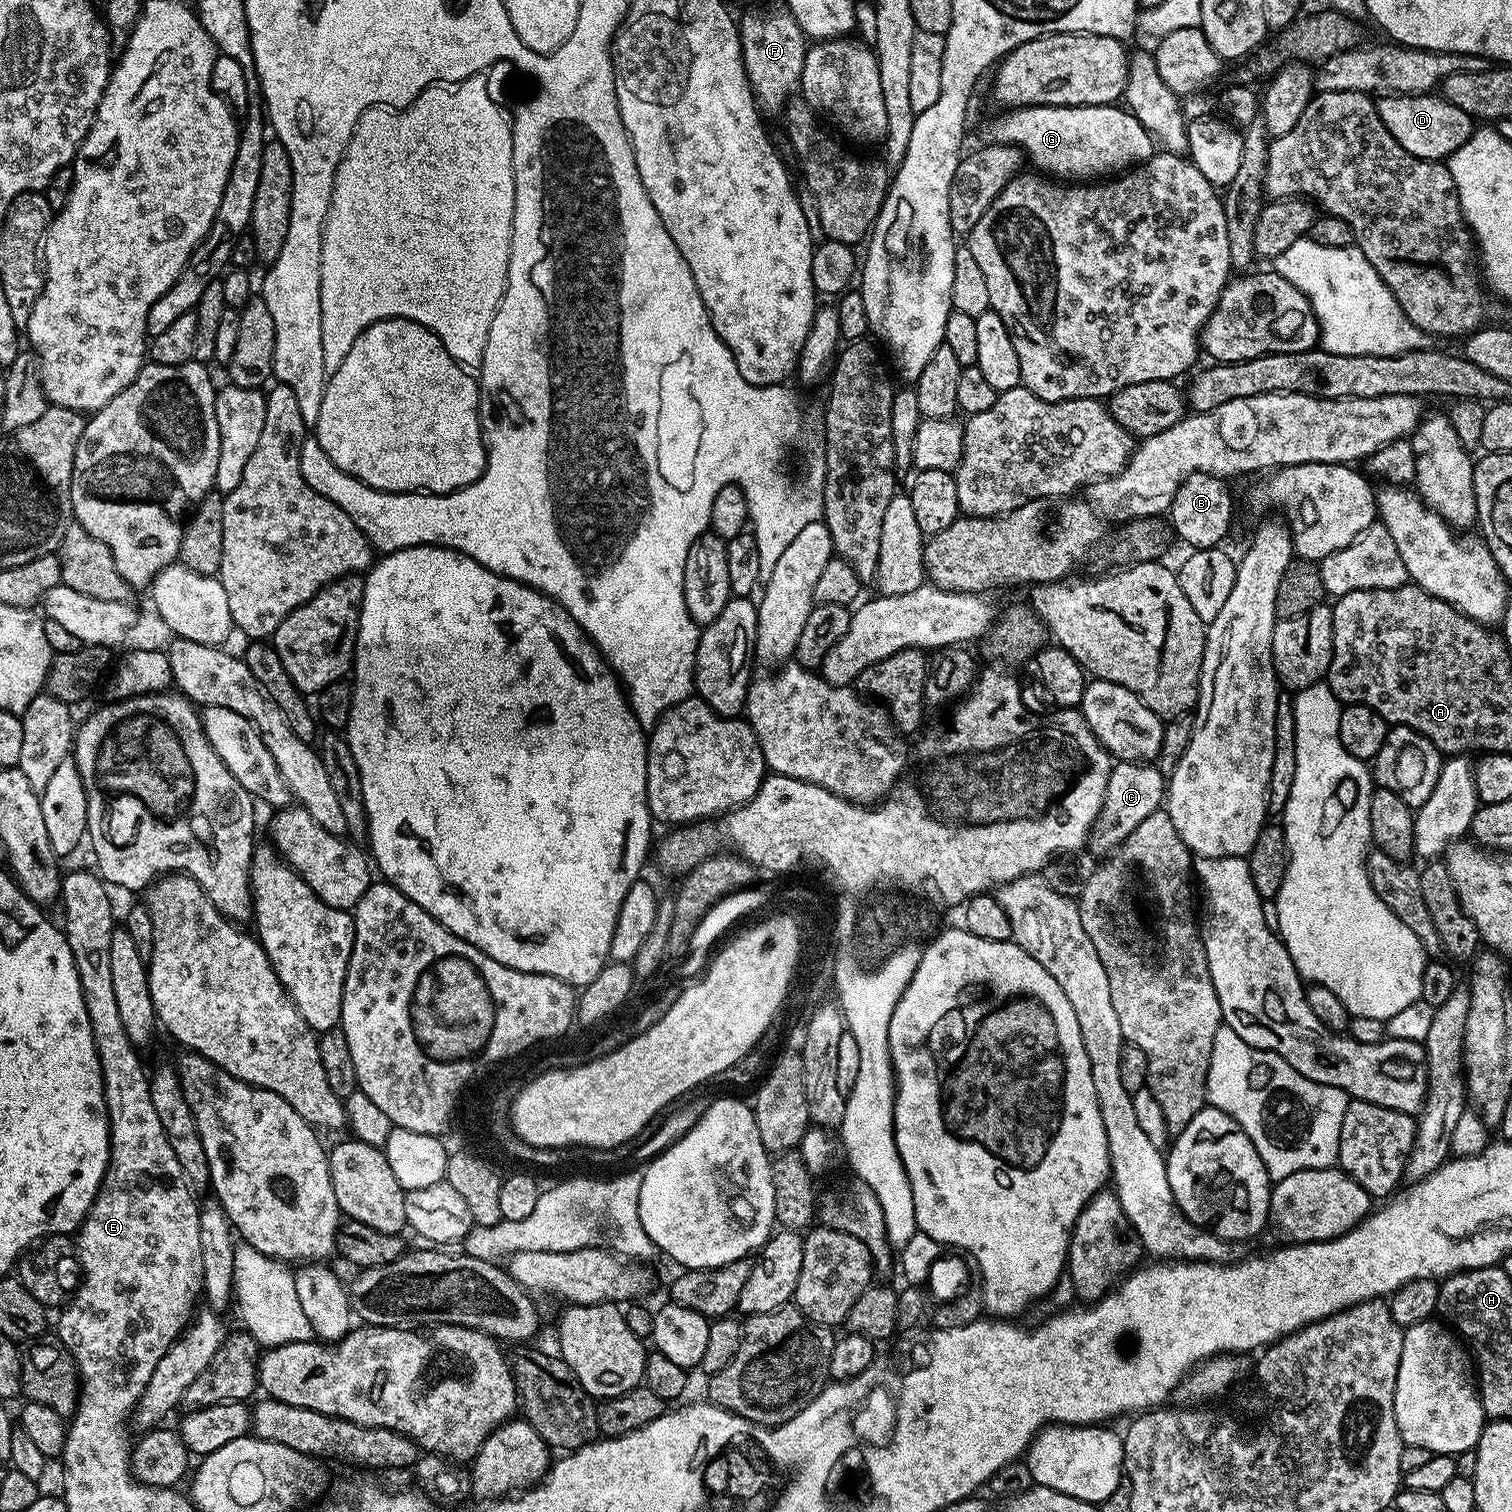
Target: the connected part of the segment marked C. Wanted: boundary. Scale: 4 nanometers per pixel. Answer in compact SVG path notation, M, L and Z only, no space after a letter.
M1116 762L1106 782L1106 798L1102 802L1102 810L1092 824L1088 834L1087 851L1092 851L1096 858L1103 858L1120 844L1134 829L1150 818L1165 803L1166 777L1152 762Z

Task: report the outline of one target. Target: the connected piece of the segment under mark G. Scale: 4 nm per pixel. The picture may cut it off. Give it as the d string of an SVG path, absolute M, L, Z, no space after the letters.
M1039 104L1033 108L1014 108L1003 113L988 132L997 144L1013 144L1025 157L1032 160L1033 169L1059 178L1064 182L1092 182L1097 178L1108 178L1113 174L1123 174L1138 164L1143 164L1154 154L1154 137L1144 128L1142 122L1131 112L1120 106L1099 104L1098 106L1078 106L1077 108L1055 108Z

